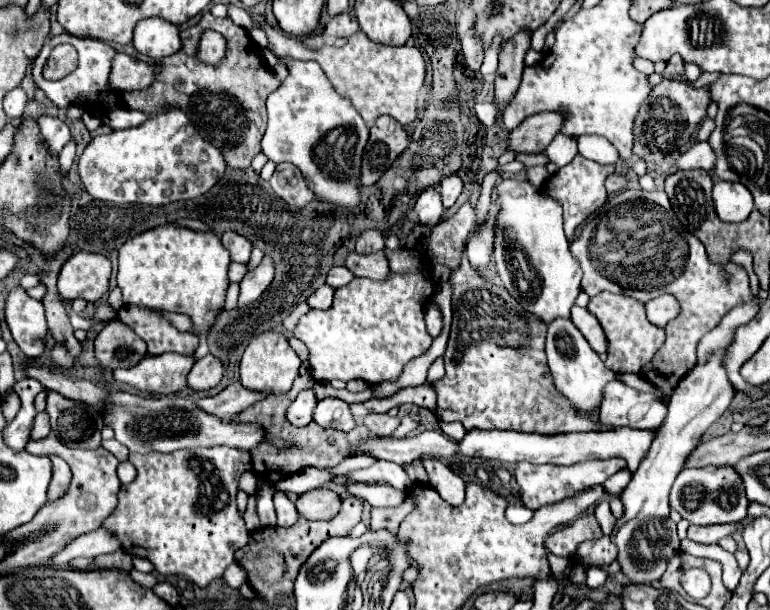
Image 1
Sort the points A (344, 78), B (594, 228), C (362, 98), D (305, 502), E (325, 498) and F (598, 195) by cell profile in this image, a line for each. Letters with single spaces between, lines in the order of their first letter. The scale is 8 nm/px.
A C
B
D E
F

